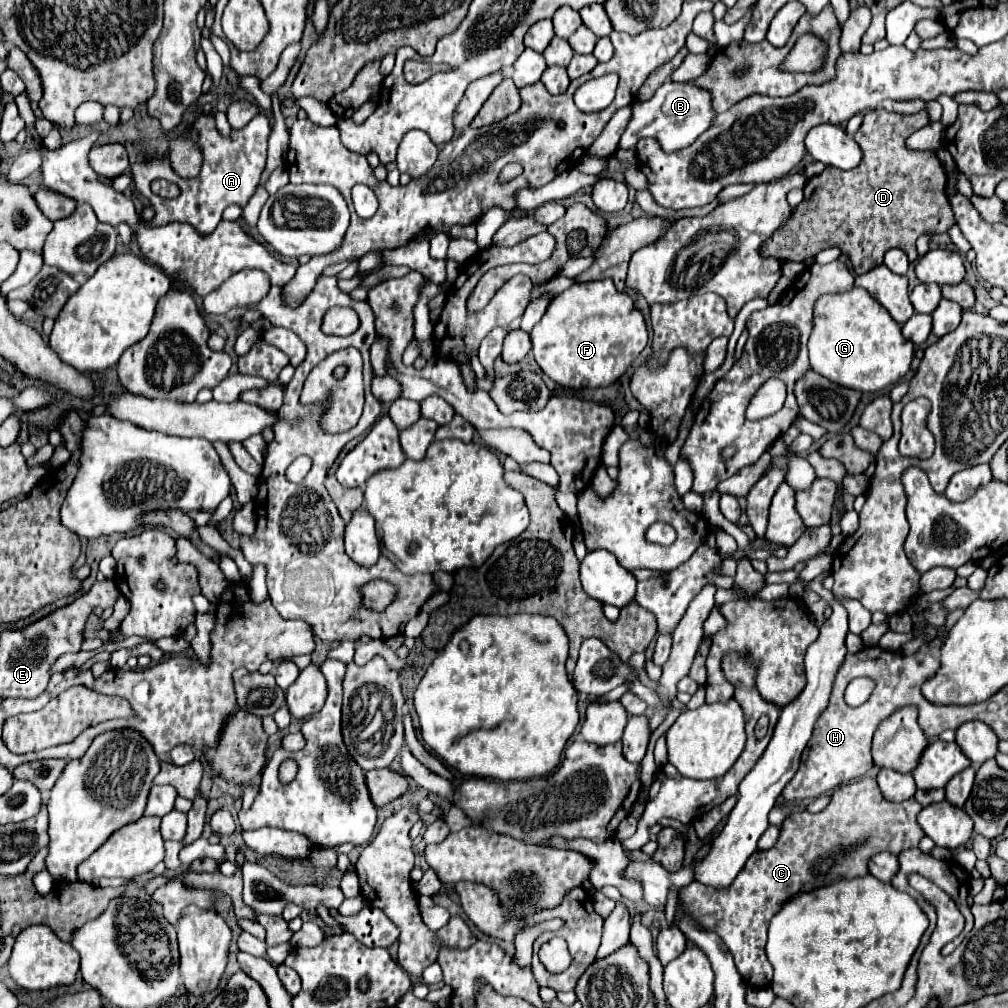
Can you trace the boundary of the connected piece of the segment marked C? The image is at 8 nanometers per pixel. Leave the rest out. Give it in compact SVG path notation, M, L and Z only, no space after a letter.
M863 777L843 785L823 811L803 811L787 817L777 843L767 851L753 853L729 889L709 889L697 881L685 887L681 891L683 911L691 913L701 927L715 931L725 941L737 971L749 985L769 985L773 967L765 955L767 929L781 905L797 893L827 887L843 877L867 875L867 863L875 853L889 851L899 855L905 849L917 847L923 837L917 823L921 809L915 799L901 803L887 801L877 779Z

